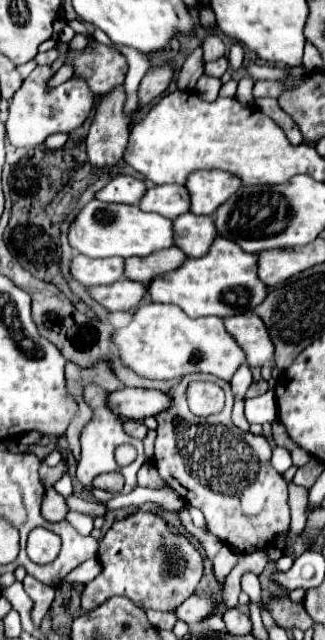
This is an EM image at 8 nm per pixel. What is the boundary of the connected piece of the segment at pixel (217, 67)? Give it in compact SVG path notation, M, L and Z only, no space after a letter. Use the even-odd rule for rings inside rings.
M218 58L214 62L204 64L204 72L210 74L210 76L216 76L216 78L220 78L226 70L228 70L228 60L226 58Z

